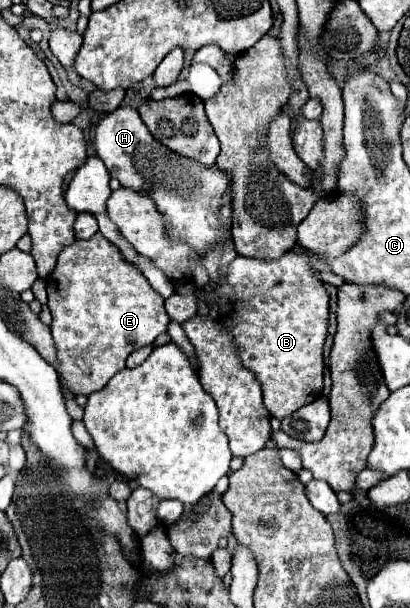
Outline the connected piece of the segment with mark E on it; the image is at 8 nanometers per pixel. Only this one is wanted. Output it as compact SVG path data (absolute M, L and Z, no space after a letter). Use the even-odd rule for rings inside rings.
M100 232L94 234L94 236L88 238L88 240L74 240L74 244L68 244L68 246L62 248L62 252L60 252L60 256L58 256L56 268L54 268L52 274L46 278L46 288L48 288L48 308L50 308L52 318L54 318L50 330L52 330L54 344L56 344L56 354L58 354L58 368L56 368L56 370L58 370L58 374L62 376L64 386L66 386L74 396L80 396L80 394L90 396L92 392L102 390L102 388L108 384L108 380L110 380L116 372L120 372L120 370L126 368L126 358L128 358L130 352L134 352L136 348L142 348L142 346L152 344L152 342L156 340L156 336L162 334L162 332L166 332L166 328L168 328L168 324L170 324L170 316L168 316L166 310L164 310L164 298L148 286L148 280L144 280L144 276L140 276L140 270L136 270L136 266L128 264L128 262L120 256L120 250L118 250L114 244L110 244Z

